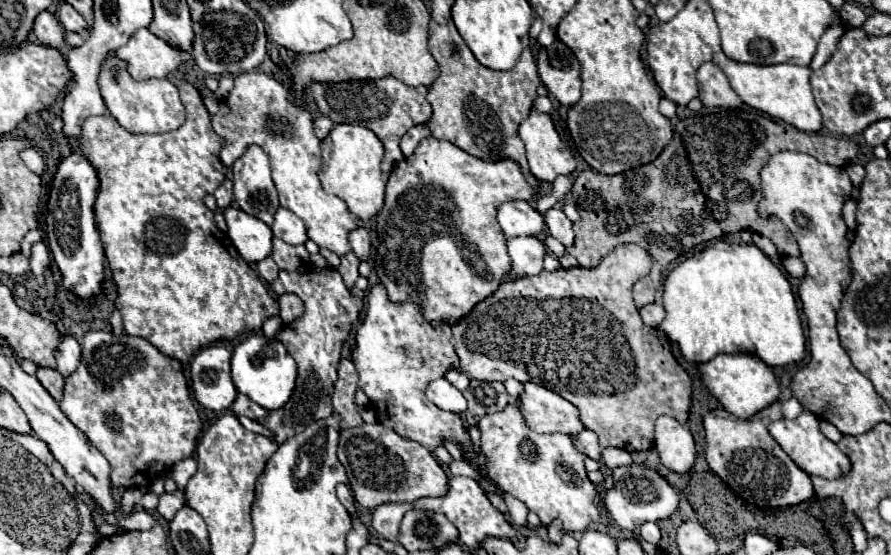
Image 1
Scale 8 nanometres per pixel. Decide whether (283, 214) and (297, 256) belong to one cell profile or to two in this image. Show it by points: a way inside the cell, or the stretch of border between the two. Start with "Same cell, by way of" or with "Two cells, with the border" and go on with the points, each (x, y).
Two cells, with the border (273, 238), (282, 239), (282, 241), (285, 241), (286, 243), (288, 243), (288, 245), (304, 245)

